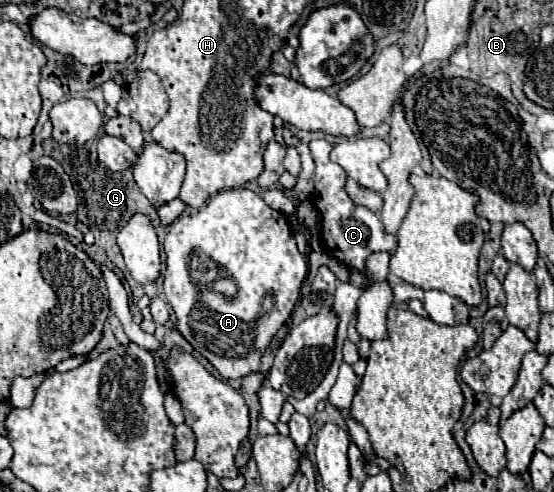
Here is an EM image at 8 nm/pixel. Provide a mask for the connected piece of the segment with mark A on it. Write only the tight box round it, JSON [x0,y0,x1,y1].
[163,188,307,378]

